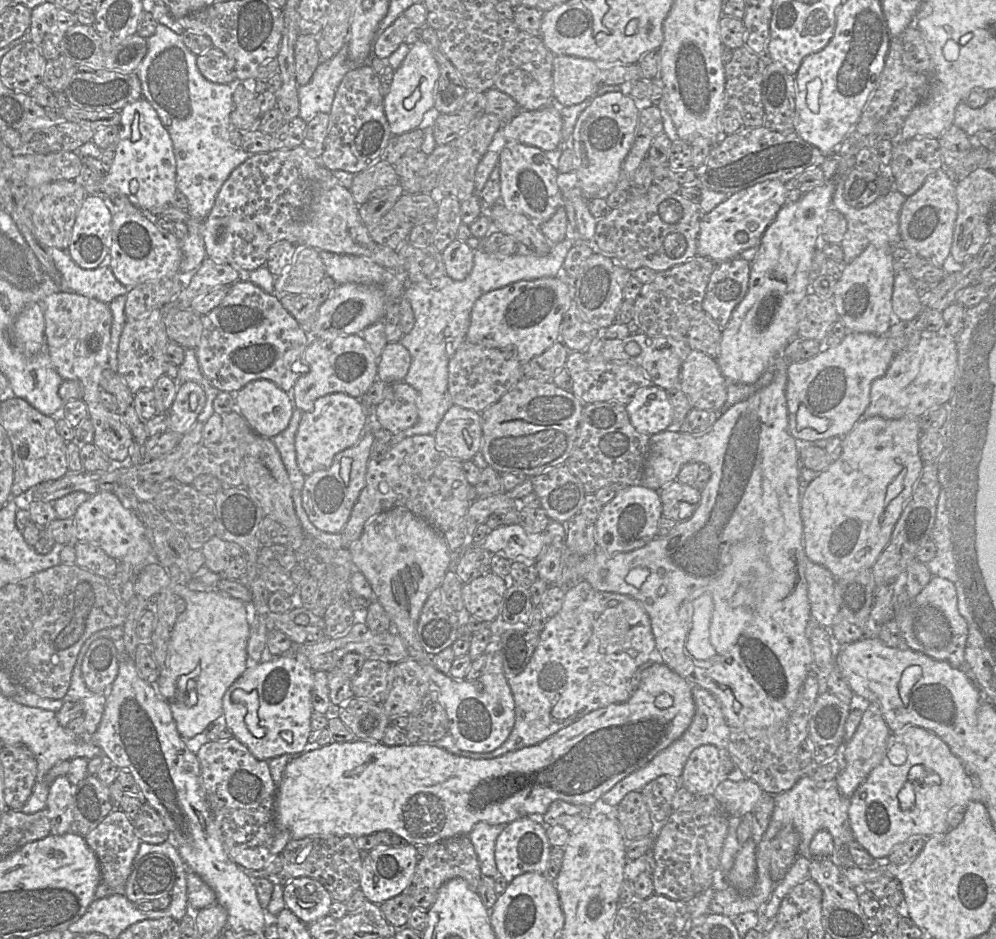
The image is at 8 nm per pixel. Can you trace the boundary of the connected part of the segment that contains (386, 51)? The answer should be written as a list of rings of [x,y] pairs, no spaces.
[[[423,3],[406,9],[387,29],[376,37],[373,56],[388,59],[413,31],[427,24],[427,12]]]

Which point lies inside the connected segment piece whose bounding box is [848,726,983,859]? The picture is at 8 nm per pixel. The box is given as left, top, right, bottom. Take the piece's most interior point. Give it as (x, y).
(919, 781)

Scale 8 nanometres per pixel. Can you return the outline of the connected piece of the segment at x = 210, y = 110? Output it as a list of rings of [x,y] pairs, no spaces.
[[[163,24],[157,25],[147,41],[147,53],[136,73],[142,98],[156,110],[173,143],[177,190],[186,197],[189,213],[188,235],[180,241],[180,271],[195,272],[207,257],[202,223],[224,182],[250,156],[230,139],[233,93],[242,81],[236,78],[230,84],[217,84],[204,78],[196,64],[197,56],[184,45],[179,35]]]

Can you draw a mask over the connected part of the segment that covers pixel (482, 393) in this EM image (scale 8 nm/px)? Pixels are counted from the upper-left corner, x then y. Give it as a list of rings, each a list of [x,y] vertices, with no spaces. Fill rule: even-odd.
[[[467,339],[458,347],[448,365],[448,390],[452,403],[481,414],[496,403],[505,393],[522,379],[522,365],[513,347],[490,348],[469,342]]]

